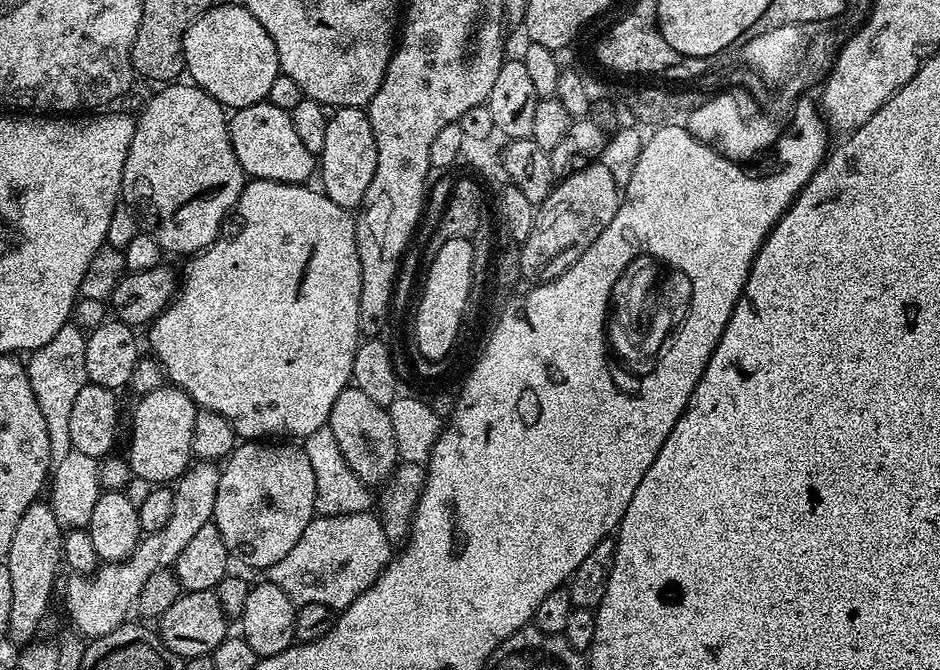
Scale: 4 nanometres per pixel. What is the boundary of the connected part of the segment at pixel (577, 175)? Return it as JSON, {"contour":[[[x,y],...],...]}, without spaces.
{"contour":[[[600,162],[587,164],[584,168],[563,177],[553,187],[552,193],[535,209],[529,236],[524,243],[519,245],[523,279],[525,281],[532,280],[528,282],[547,282],[556,276],[561,276],[564,273],[565,265],[563,263],[556,264],[556,259],[566,255],[567,252],[579,253],[592,244],[594,238],[598,238],[598,234],[602,234],[602,230],[606,230],[606,226],[614,218],[614,214],[620,208],[621,199],[621,185],[616,184],[610,170],[606,170],[606,166]]]}

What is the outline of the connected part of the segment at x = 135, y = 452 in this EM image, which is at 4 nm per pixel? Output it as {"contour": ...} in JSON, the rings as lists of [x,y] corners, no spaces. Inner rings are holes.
{"contour":[[[179,386],[150,390],[150,394],[139,397],[138,403],[140,405],[132,416],[132,441],[126,452],[132,474],[146,478],[153,486],[171,485],[193,463],[192,439],[198,405]]]}

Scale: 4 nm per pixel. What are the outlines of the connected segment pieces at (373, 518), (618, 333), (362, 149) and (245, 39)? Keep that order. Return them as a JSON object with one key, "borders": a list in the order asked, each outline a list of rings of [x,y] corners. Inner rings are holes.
{"borders":[[[[340,512],[336,516],[313,515],[311,522],[302,530],[302,538],[294,542],[294,550],[282,558],[282,562],[274,562],[272,568],[267,569],[267,579],[278,590],[282,590],[292,599],[292,603],[299,606],[310,602],[322,602],[322,606],[333,610],[342,610],[358,598],[377,580],[380,571],[386,567],[394,554],[393,545],[386,538],[386,530],[382,526],[379,515],[367,512]]],[[[636,252],[636,256],[628,256],[628,260],[624,260],[624,268],[616,272],[616,280],[608,284],[608,296],[604,296],[604,320],[600,320],[600,340],[604,340],[604,368],[608,368],[608,376],[612,376],[612,384],[616,384],[620,392],[636,392],[636,388],[644,388],[644,380],[648,380],[648,376],[656,376],[656,368],[664,364],[664,359],[657,353],[667,348],[671,341],[677,340],[680,328],[688,324],[688,316],[692,316],[692,300],[696,300],[695,292],[696,284],[692,284],[692,276],[688,276],[688,272],[680,268],[680,264],[672,264],[672,260],[656,256],[656,252]]],[[[337,108],[328,117],[326,126],[326,142],[322,142],[322,150],[318,154],[318,180],[322,185],[324,195],[328,196],[338,206],[356,210],[363,205],[364,195],[374,178],[374,170],[378,166],[378,150],[374,142],[374,130],[370,126],[370,118],[364,108]]],[[[243,3],[220,4],[203,12],[184,35],[184,67],[191,83],[206,90],[225,109],[263,104],[274,78],[282,75],[274,38]]]]}

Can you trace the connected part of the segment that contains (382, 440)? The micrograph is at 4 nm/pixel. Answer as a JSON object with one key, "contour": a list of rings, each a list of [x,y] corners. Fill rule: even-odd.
{"contour":[[[349,386],[338,394],[338,398],[334,398],[326,427],[334,430],[334,438],[342,449],[342,458],[350,462],[350,470],[358,474],[362,483],[369,486],[383,485],[397,471],[396,440],[388,409],[378,406],[378,402],[362,394],[362,390]]]}

